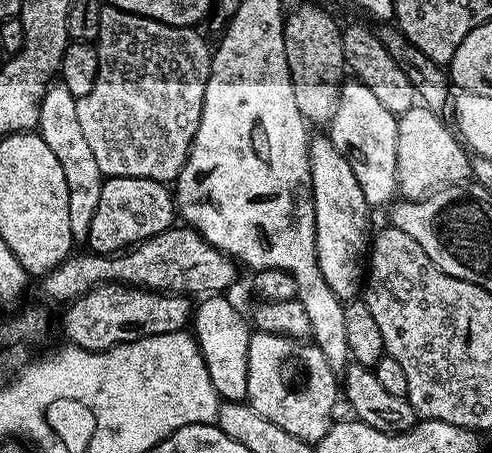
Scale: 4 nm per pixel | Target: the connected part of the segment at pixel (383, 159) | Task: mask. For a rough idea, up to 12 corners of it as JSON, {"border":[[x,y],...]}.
{"border":[[356,78],[327,125],[371,206],[398,195],[397,116]]}

